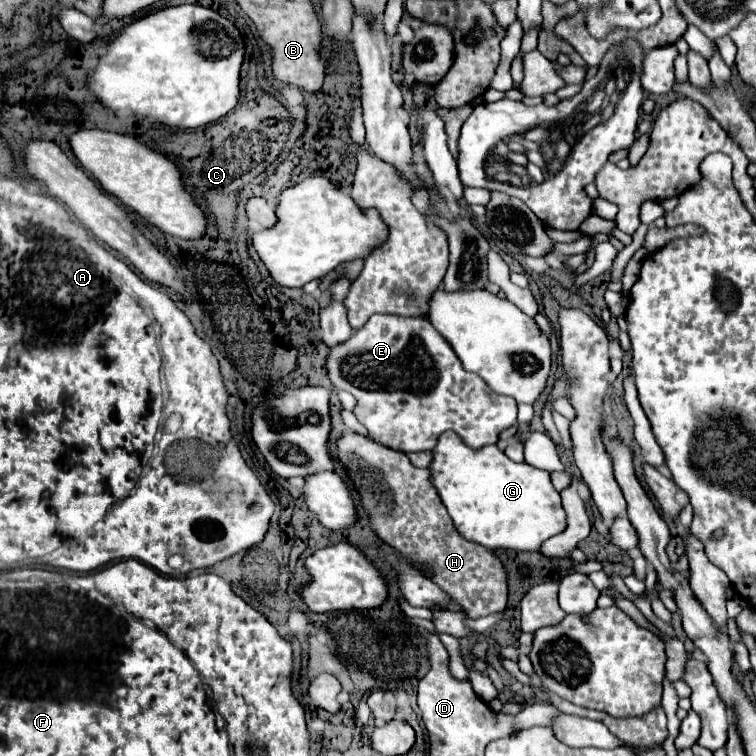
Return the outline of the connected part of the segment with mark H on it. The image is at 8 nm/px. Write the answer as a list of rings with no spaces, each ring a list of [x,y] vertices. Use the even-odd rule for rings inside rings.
[[[349,432],[339,440],[335,458],[347,468],[353,484],[359,488],[361,506],[369,514],[371,528],[377,536],[411,562],[429,566],[433,582],[463,606],[465,612],[433,608],[433,624],[439,632],[457,638],[471,636],[473,632],[465,626],[465,618],[481,618],[505,610],[507,578],[501,560],[485,546],[465,540],[455,530],[447,508],[441,504],[441,498],[429,480],[427,468],[415,468],[405,454],[385,448],[355,432]]]

